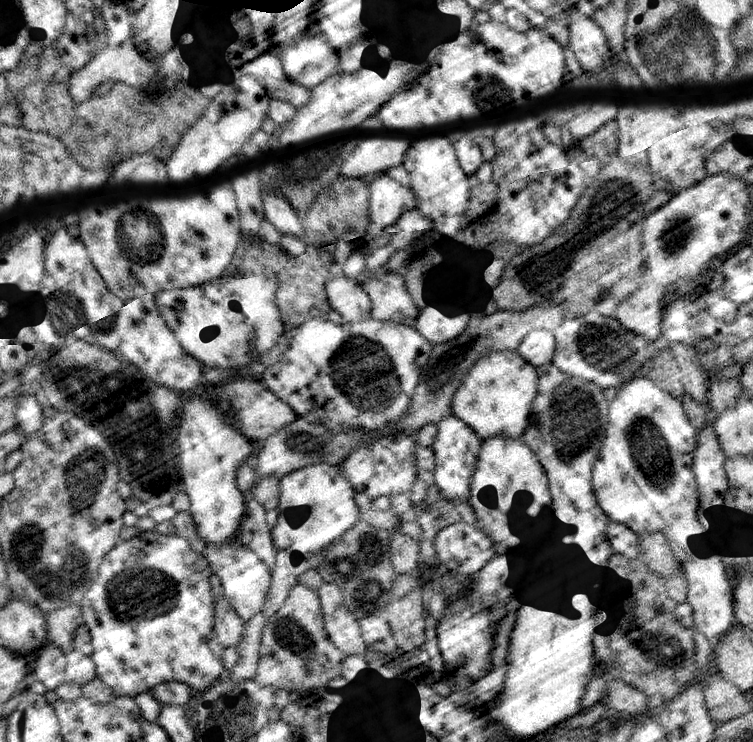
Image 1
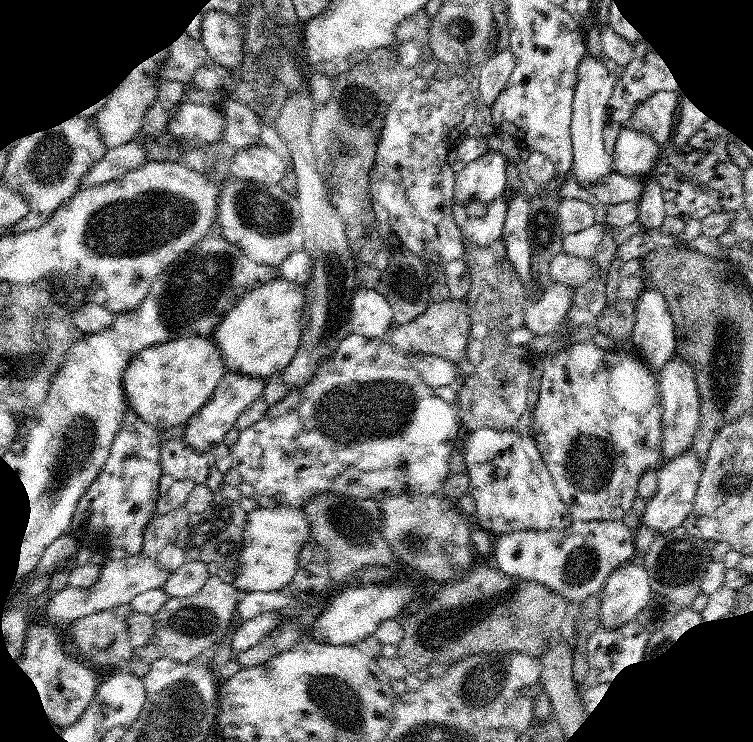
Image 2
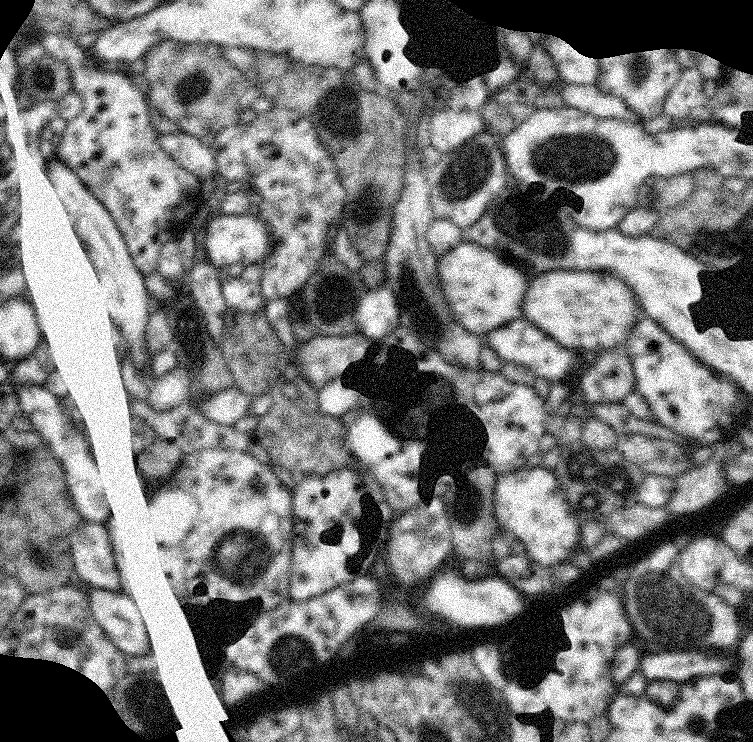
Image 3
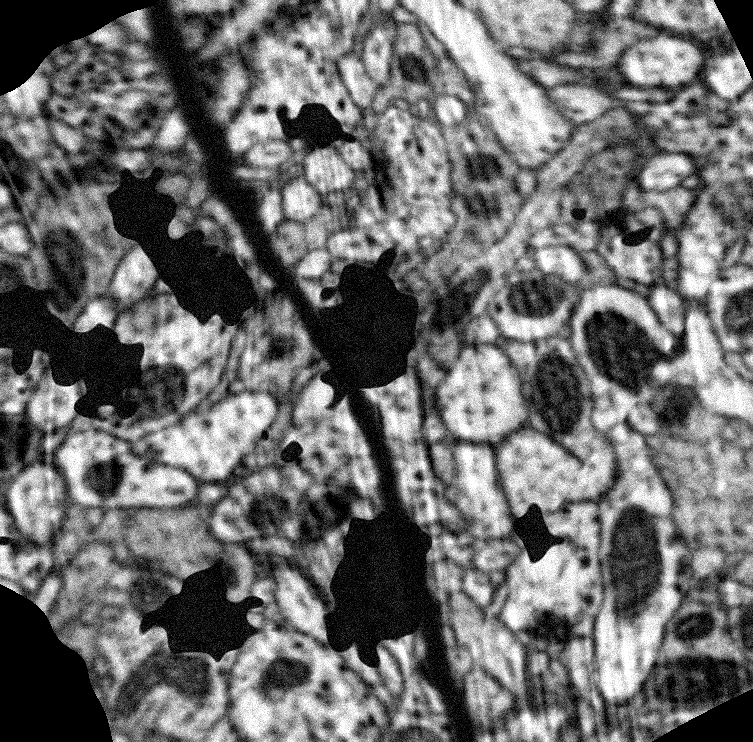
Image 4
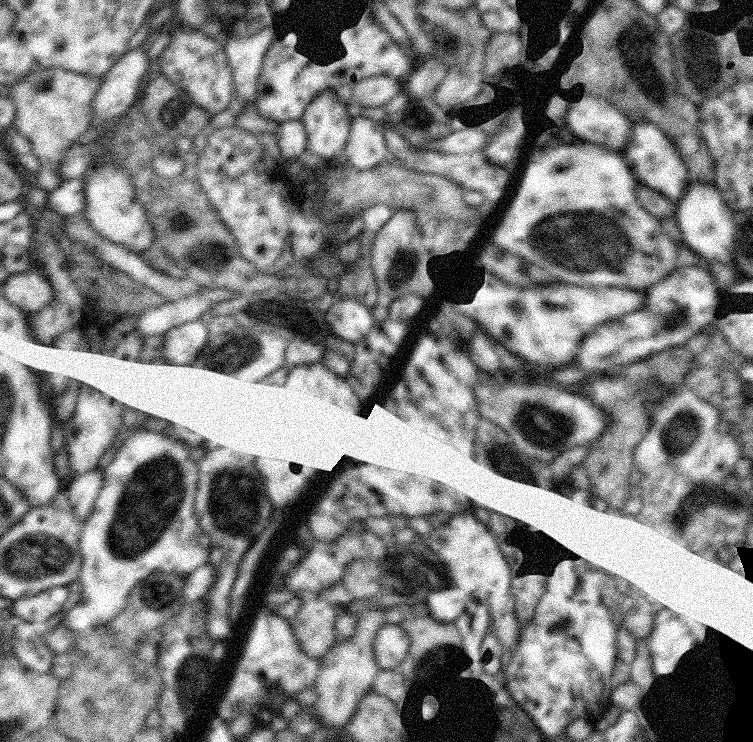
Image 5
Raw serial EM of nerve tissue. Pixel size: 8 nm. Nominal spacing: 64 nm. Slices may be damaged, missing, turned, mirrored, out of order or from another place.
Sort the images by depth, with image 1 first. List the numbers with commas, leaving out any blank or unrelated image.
1, 3, 2, 4, 5

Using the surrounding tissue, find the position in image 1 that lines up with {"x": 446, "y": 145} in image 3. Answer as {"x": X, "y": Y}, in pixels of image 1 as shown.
{"x": 618, "y": 318}

